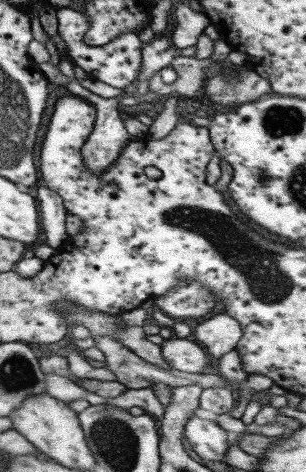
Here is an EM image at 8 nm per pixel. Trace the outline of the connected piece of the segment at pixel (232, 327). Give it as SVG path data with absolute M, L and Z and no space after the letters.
M218 313L193 326L194 337L203 343L210 356L220 358L228 351L236 350L244 331L242 324L226 313Z

